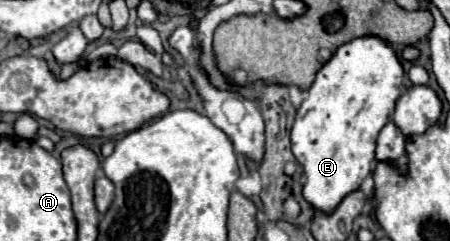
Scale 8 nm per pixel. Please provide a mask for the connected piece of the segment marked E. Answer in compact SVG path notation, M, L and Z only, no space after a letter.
M377 36L343 44L317 72L291 128L291 150L303 168L303 198L313 210L331 214L371 174L377 134L393 114L403 76L395 50Z

